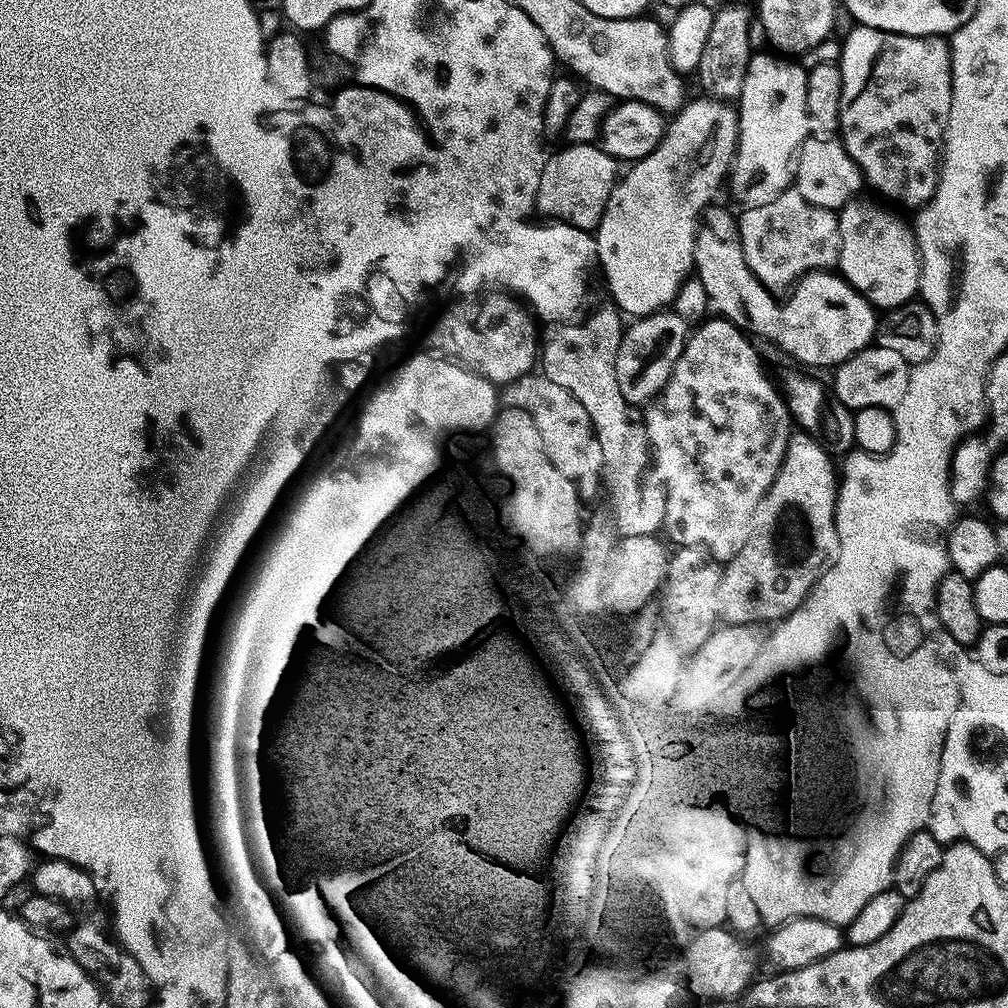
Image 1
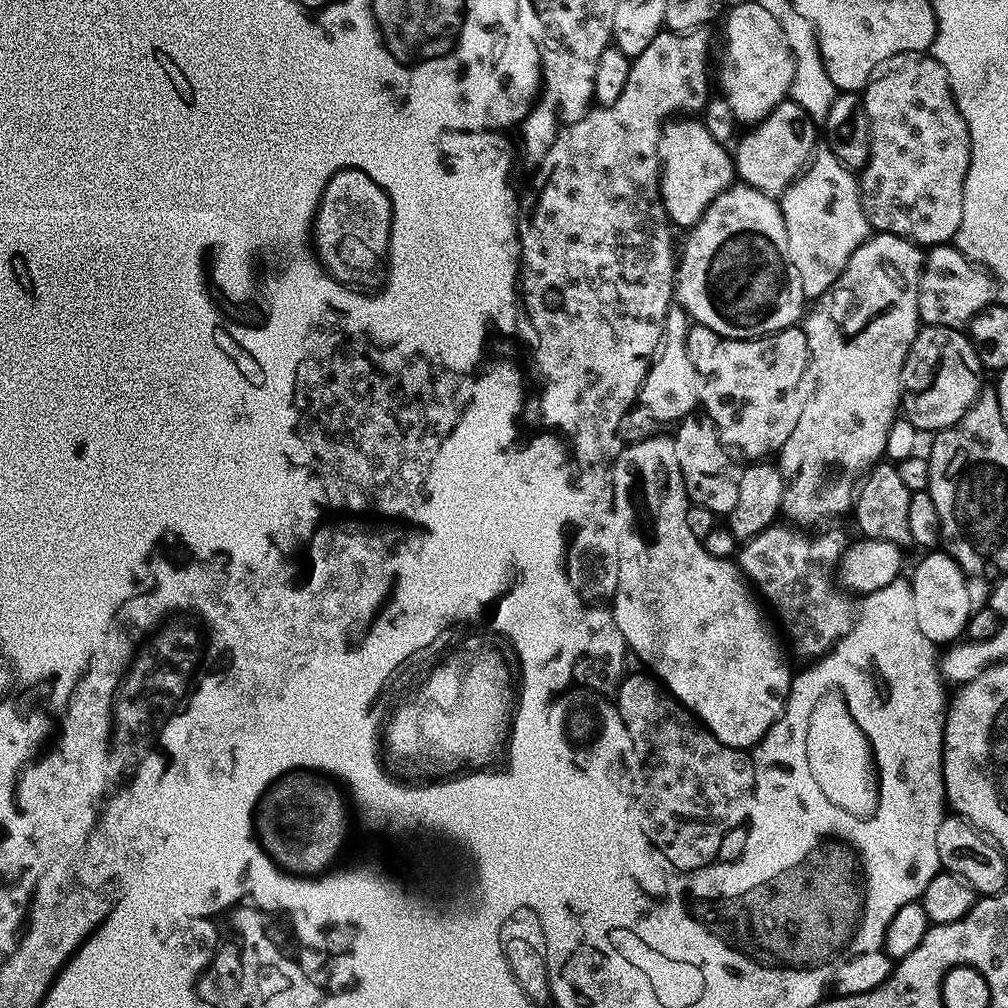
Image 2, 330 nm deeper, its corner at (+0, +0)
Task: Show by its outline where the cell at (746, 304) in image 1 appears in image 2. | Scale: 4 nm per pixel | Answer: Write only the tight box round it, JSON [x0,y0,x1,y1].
[918,246,994,330]

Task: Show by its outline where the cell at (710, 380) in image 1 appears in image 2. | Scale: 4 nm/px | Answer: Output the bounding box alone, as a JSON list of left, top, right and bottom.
[699,326,808,462]

